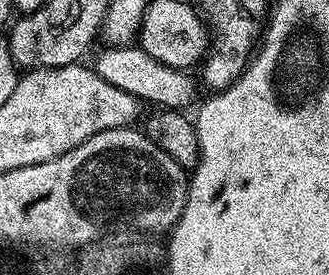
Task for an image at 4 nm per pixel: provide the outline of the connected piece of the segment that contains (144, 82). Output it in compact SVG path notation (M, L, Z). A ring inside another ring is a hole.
M111 45L104 48L96 61L93 61L93 68L97 75L103 77L109 84L116 88L123 89L142 102L153 103L152 106L166 110L184 110L189 106L197 91L196 80L182 68L163 65L155 61L146 51L137 45Z

